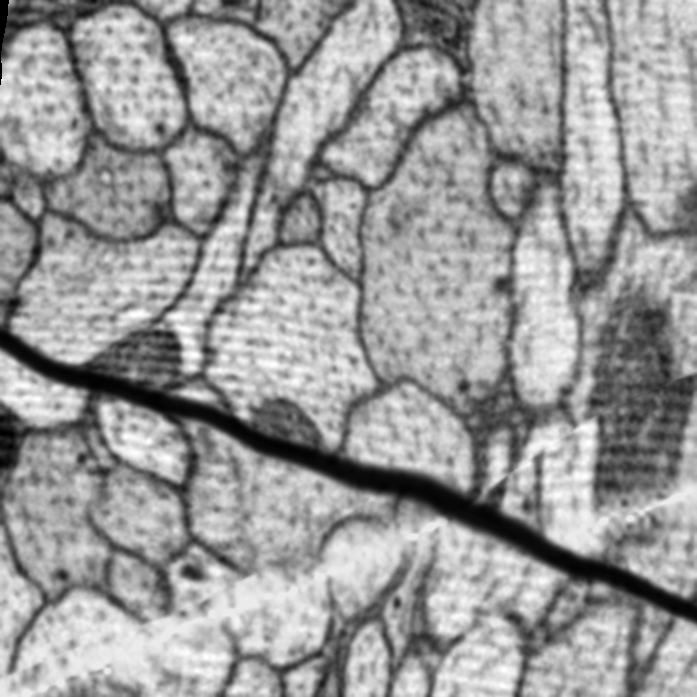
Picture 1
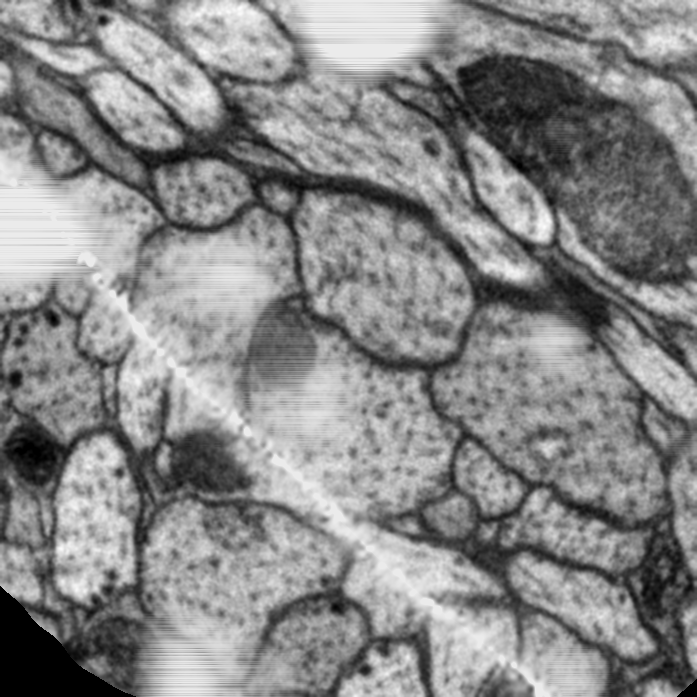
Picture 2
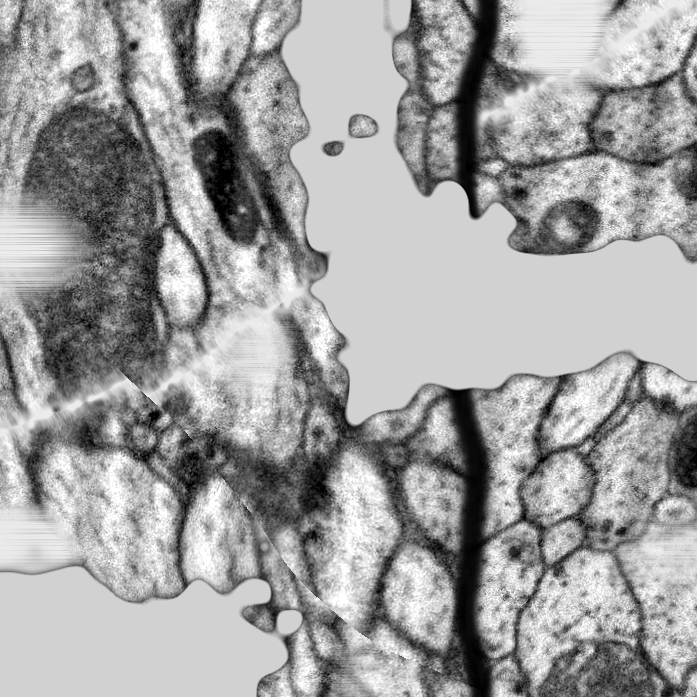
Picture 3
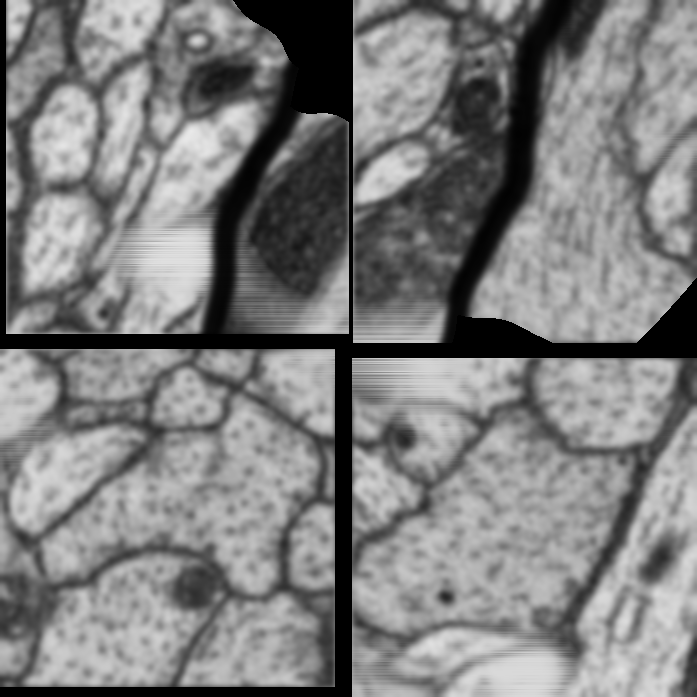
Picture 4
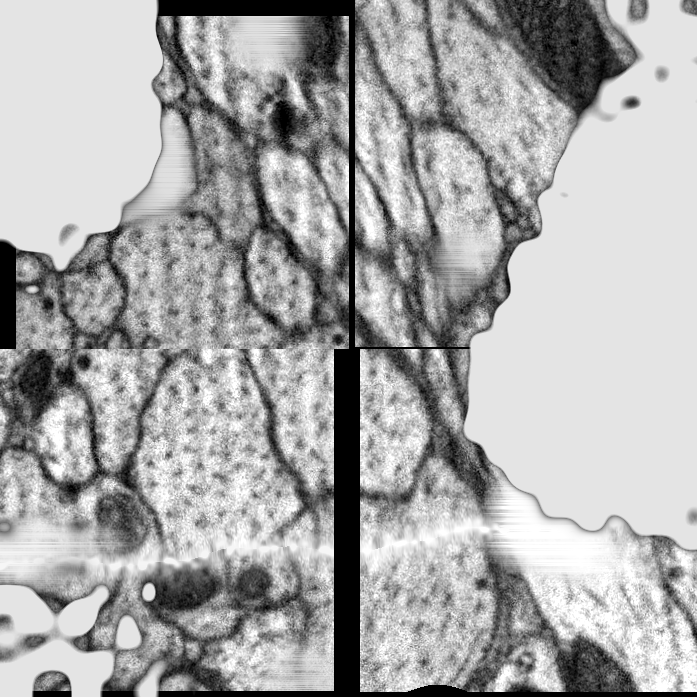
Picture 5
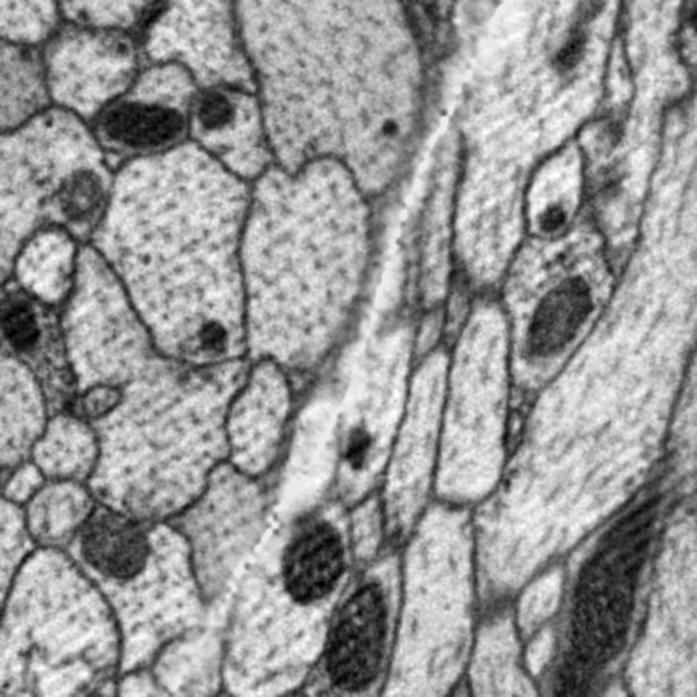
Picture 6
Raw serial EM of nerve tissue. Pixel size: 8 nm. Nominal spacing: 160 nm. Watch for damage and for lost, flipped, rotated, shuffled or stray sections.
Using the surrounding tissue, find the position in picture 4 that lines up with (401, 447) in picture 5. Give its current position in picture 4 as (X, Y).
(582, 435)

